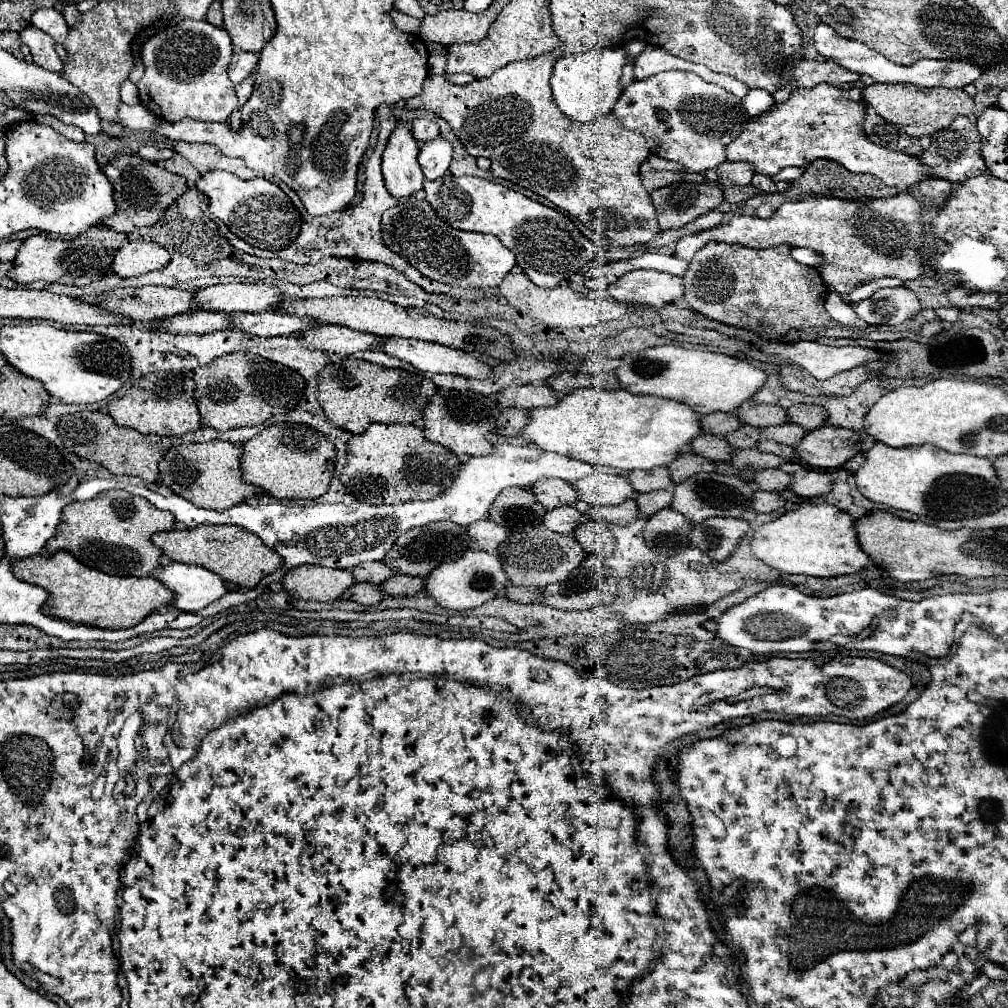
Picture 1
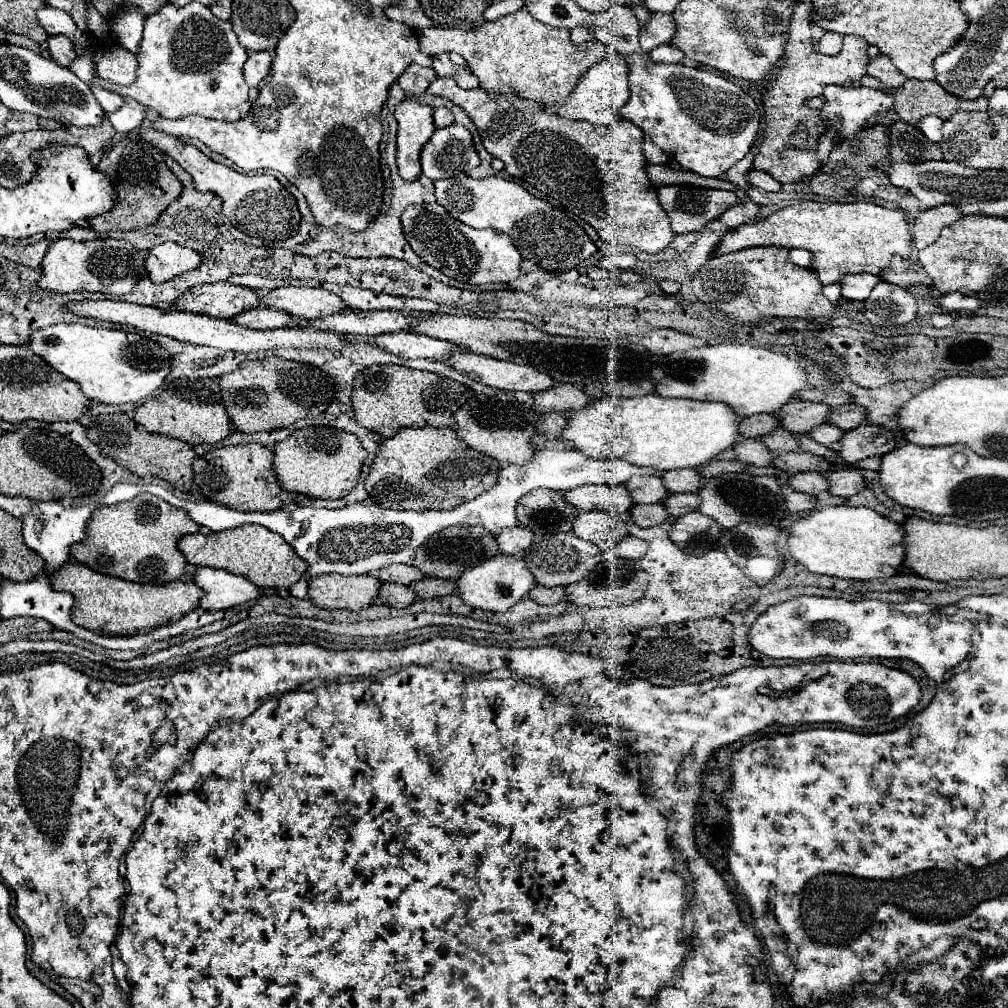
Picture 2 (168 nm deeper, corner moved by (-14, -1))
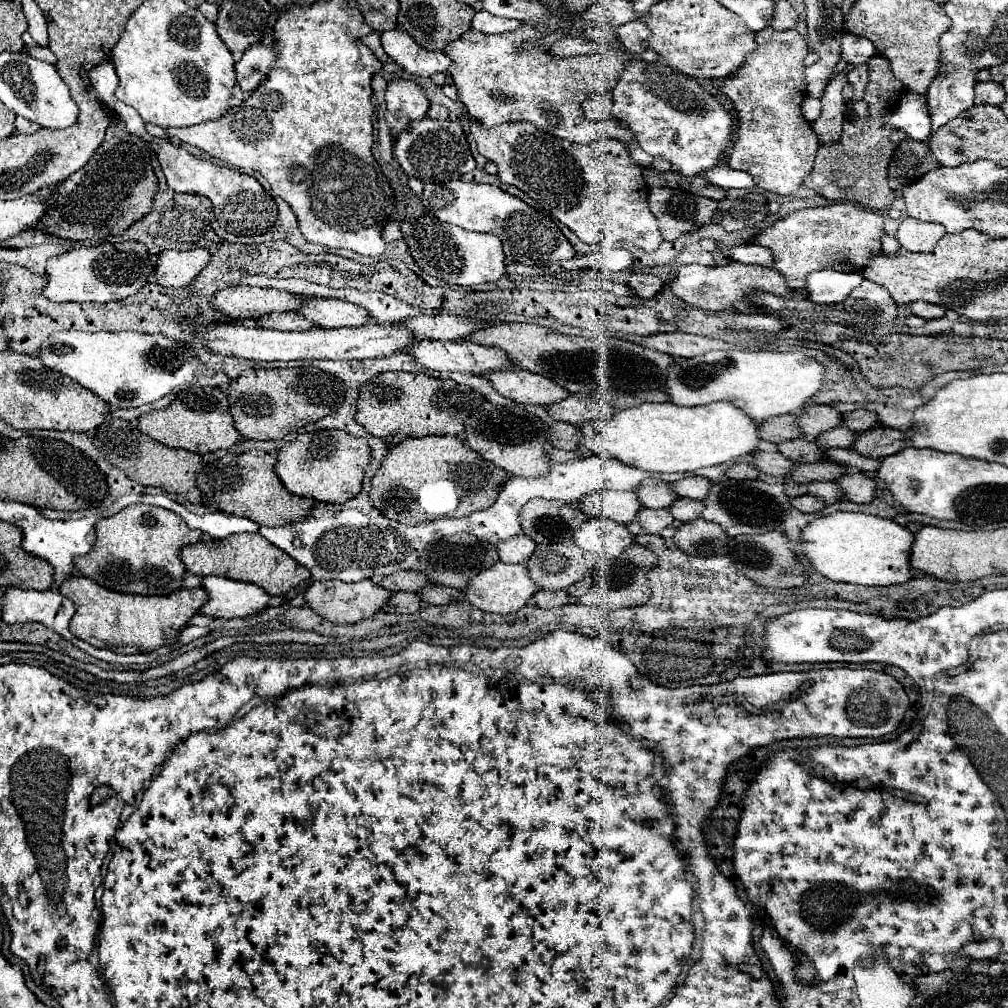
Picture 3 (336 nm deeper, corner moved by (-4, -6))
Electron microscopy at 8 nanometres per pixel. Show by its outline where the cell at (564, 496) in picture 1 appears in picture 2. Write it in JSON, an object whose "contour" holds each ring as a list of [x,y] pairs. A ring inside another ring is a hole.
{"contour":[[[578,486],[566,496],[578,510],[606,510],[614,514],[628,514],[634,506],[630,492],[624,486]]]}

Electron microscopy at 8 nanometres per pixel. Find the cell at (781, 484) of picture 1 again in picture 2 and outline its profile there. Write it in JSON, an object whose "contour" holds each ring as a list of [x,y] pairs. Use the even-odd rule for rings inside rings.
{"contour":[[[800,472],[790,478],[790,486],[792,486],[792,490],[806,492],[812,496],[828,492],[828,480],[820,472]]]}

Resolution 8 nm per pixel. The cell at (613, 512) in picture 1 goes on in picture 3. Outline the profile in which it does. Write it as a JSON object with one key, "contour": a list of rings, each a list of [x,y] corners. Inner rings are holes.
{"contour":[[[640,509],[636,521],[646,533],[660,533],[674,523],[674,517],[670,517],[668,509]]]}

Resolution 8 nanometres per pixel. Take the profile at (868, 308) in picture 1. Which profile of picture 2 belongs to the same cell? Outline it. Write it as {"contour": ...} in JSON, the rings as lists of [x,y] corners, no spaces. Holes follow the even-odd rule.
{"contour":[[[880,282],[864,300],[864,316],[876,326],[896,326],[914,320],[916,298],[900,286]]]}

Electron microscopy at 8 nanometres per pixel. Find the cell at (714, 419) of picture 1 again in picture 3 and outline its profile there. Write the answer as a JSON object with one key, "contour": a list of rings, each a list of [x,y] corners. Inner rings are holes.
{"contour":[[[780,415],[780,417],[770,417],[760,425],[760,437],[770,443],[782,443],[788,439],[800,437],[798,425],[796,425],[794,415]]]}

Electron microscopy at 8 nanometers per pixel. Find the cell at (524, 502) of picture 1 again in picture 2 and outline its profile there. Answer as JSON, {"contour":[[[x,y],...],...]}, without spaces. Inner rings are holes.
{"contour":[[[532,490],[518,502],[518,520],[536,534],[566,534],[572,530],[576,508],[554,490]]]}

